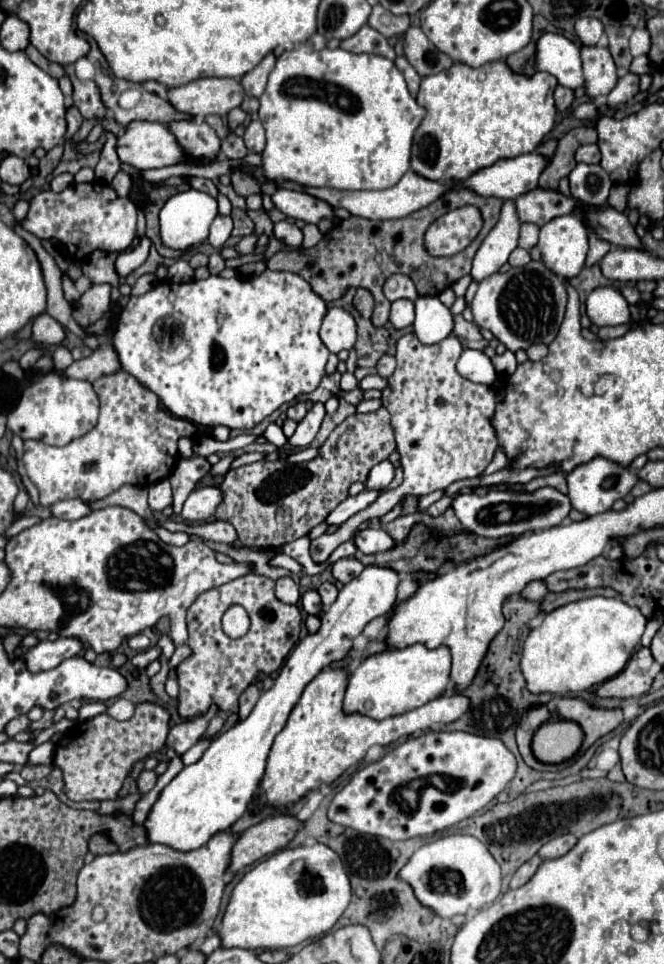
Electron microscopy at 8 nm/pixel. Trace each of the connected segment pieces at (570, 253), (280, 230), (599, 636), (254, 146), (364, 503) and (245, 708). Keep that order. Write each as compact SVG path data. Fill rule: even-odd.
M562 215L548 221L540 229L538 249L542 261L560 277L574 277L580 273L588 253L588 233L578 215Z
M280 221L280 223L276 223L276 225L274 225L274 235L276 235L282 243L286 243L286 245L290 245L290 247L302 247L302 231L300 231L294 223L290 223L290 221Z
M590 597L550 611L544 623L530 631L520 661L526 687L532 693L566 695L600 685L618 675L640 643L646 619L620 599Z
M254 119L244 133L244 143L248 147L250 153L262 153L264 145L266 145L266 137L264 137L264 127L258 119Z
M362 491L356 497L348 497L346 501L342 501L328 517L326 523L328 525L342 525L346 519L350 519L352 515L356 515L358 511L362 511L364 507L368 507L380 493L378 491Z
M250 685L250 687L240 695L240 711L238 711L238 717L240 717L240 719L238 719L238 721L244 721L244 719L250 715L250 711L254 709L258 697L260 697L260 691L258 691L256 685Z

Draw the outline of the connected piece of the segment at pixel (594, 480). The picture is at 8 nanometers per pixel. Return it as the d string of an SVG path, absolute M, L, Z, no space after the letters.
M596 457L576 467L574 471L570 471L566 475L566 481L568 481L568 497L570 497L572 507L584 515L598 515L598 513L608 511L616 499L624 499L630 493L630 489L636 485L638 477L628 467L612 463L604 457Z

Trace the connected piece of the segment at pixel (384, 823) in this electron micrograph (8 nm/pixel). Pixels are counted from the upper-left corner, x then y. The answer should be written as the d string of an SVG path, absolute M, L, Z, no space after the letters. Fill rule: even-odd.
M440 731L424 733L420 737L408 739L380 761L366 765L356 771L350 783L336 793L328 807L328 819L344 827L352 827L360 833L386 837L392 841L402 841L410 837L432 835L434 831L448 829L458 821L472 817L484 805L488 805L514 777L516 759L500 743L500 739L478 737L462 731ZM430 775L446 775L458 781L454 791L438 791L436 787L420 789L416 807L402 801L402 797L392 797L400 787L406 787L414 779L424 779Z

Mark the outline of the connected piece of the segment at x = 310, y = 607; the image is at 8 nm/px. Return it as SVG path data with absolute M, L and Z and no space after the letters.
M314 589L306 591L306 593L302 595L300 603L302 603L302 609L304 609L308 615L318 615L318 613L322 611L322 601L320 601L320 595L318 595L318 591L314 591Z

